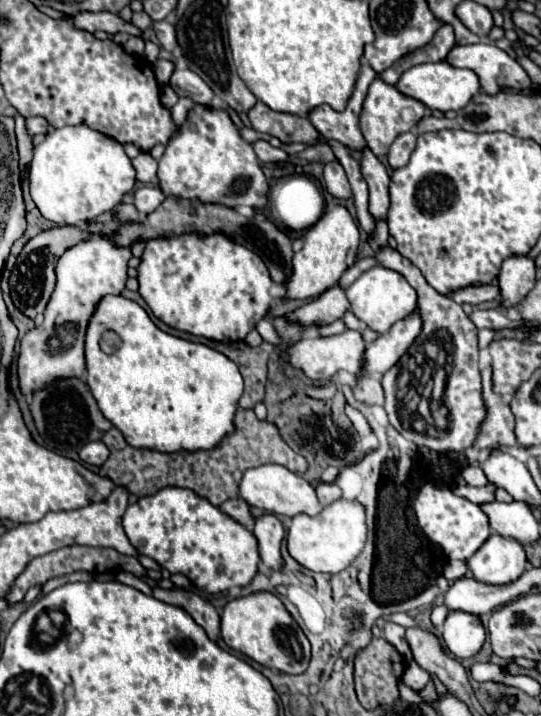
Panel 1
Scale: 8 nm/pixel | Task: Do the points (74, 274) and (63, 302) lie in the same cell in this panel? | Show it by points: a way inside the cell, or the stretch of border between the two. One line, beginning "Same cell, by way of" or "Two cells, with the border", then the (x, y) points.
Same cell, by way of (64, 287)

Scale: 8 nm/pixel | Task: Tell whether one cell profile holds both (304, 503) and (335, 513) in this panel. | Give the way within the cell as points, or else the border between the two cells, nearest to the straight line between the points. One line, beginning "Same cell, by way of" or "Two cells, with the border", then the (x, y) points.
Two cells, with the border (289, 520), (291, 520), (294, 516), (297, 516), (298, 514), (307, 514), (308, 516), (313, 517), (318, 516), (318, 514), (322, 512), (323, 507)

